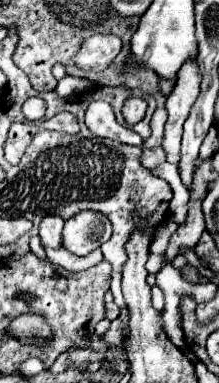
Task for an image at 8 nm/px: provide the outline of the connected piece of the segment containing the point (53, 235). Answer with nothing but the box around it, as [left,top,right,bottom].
[39,214,63,248]

